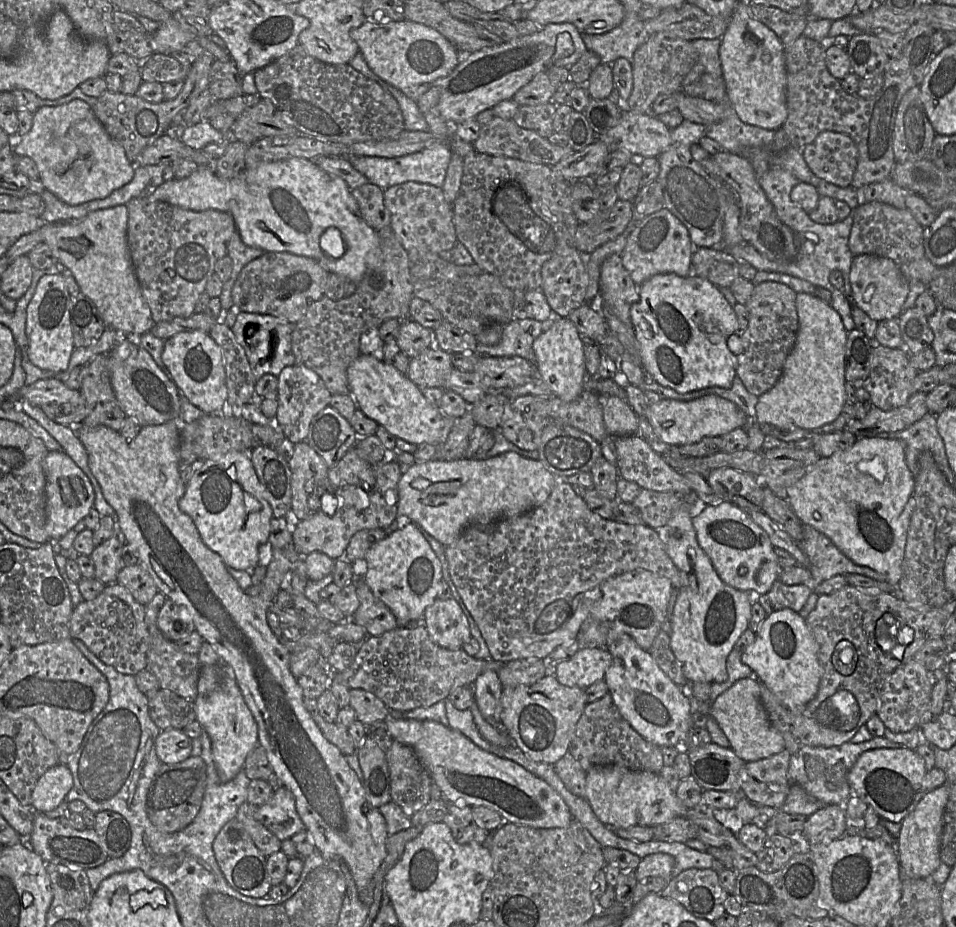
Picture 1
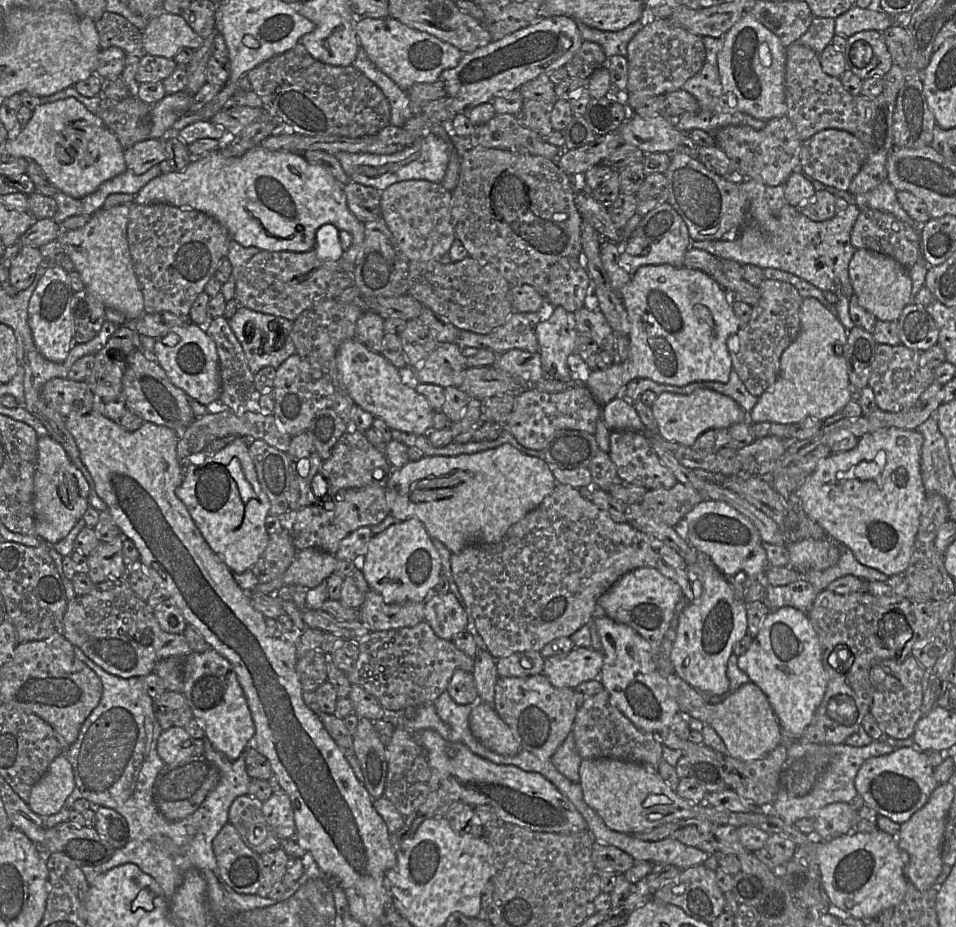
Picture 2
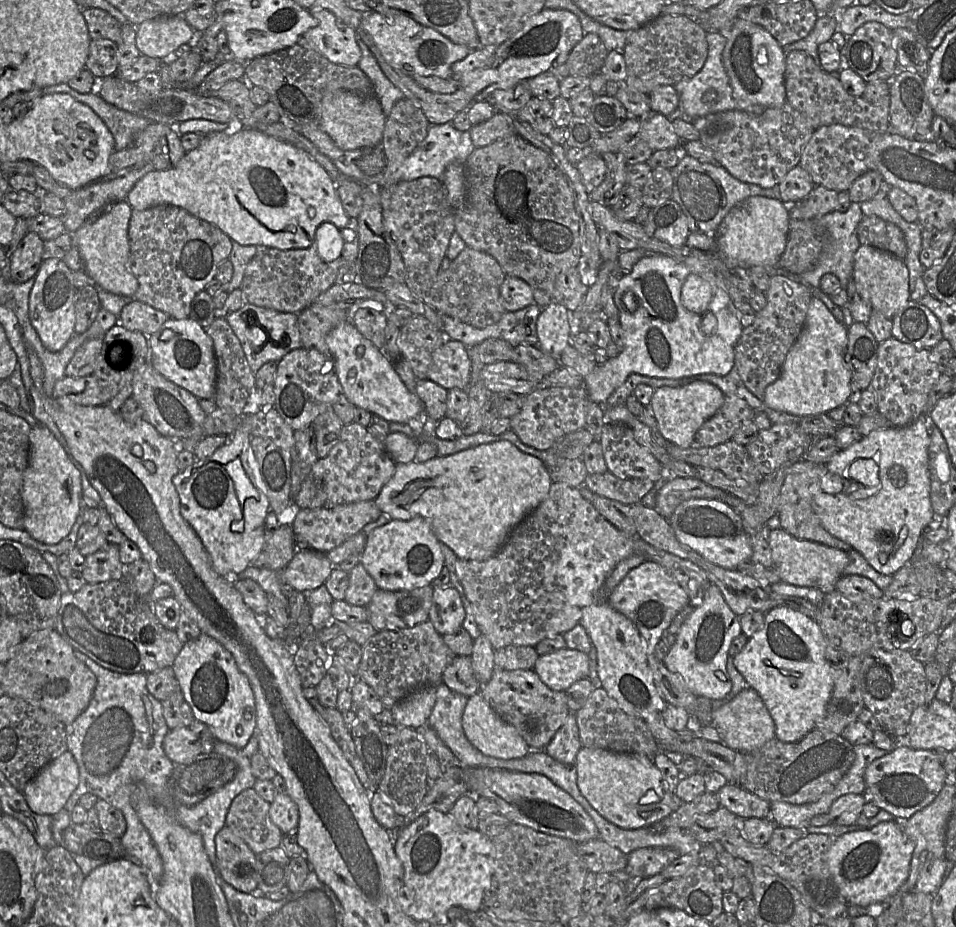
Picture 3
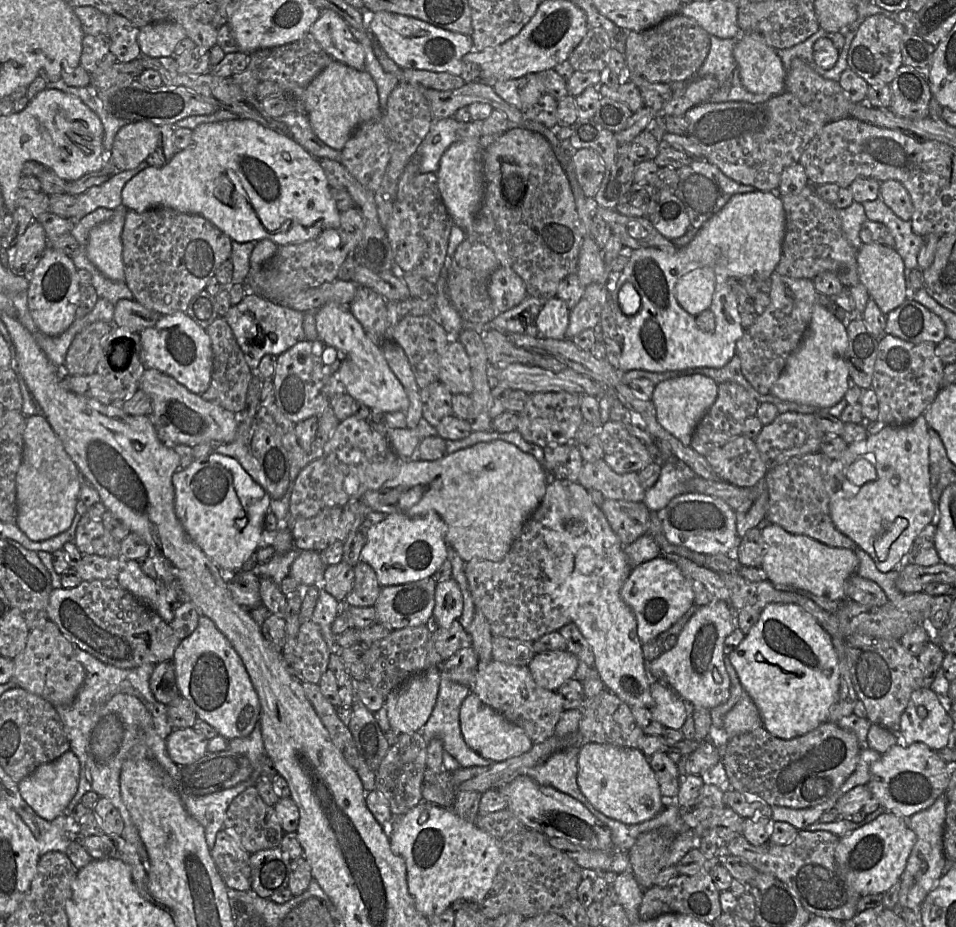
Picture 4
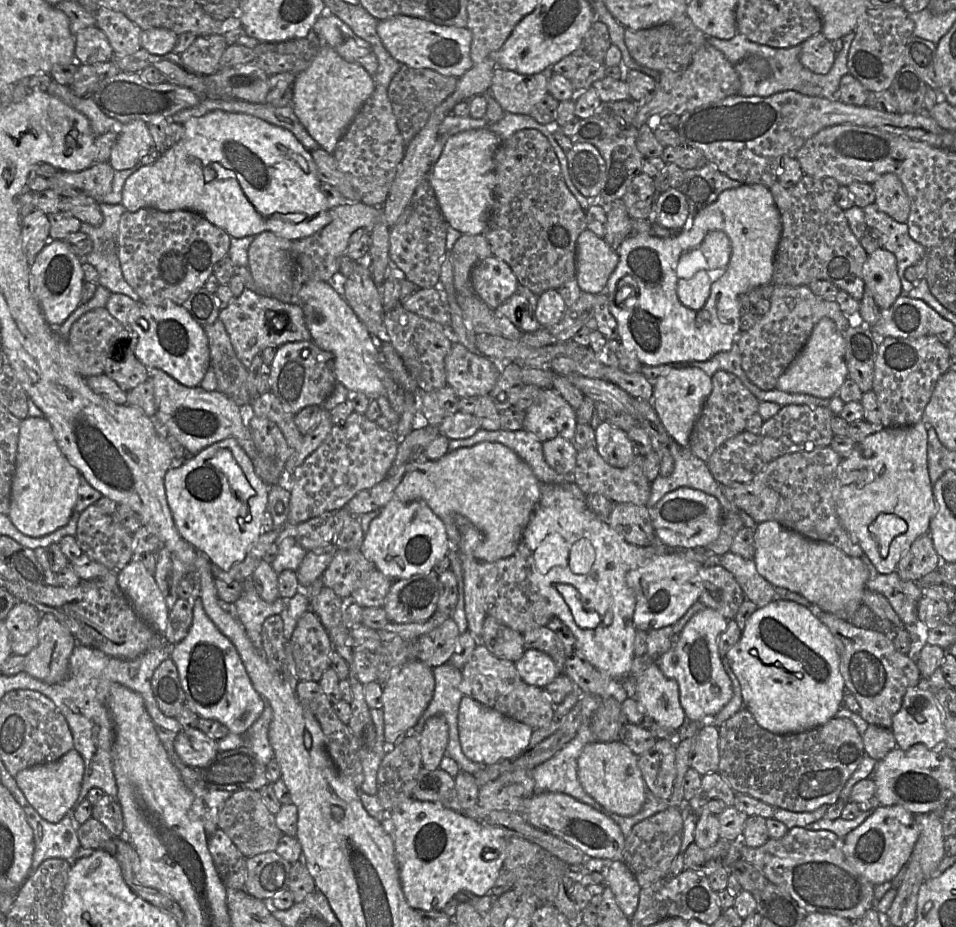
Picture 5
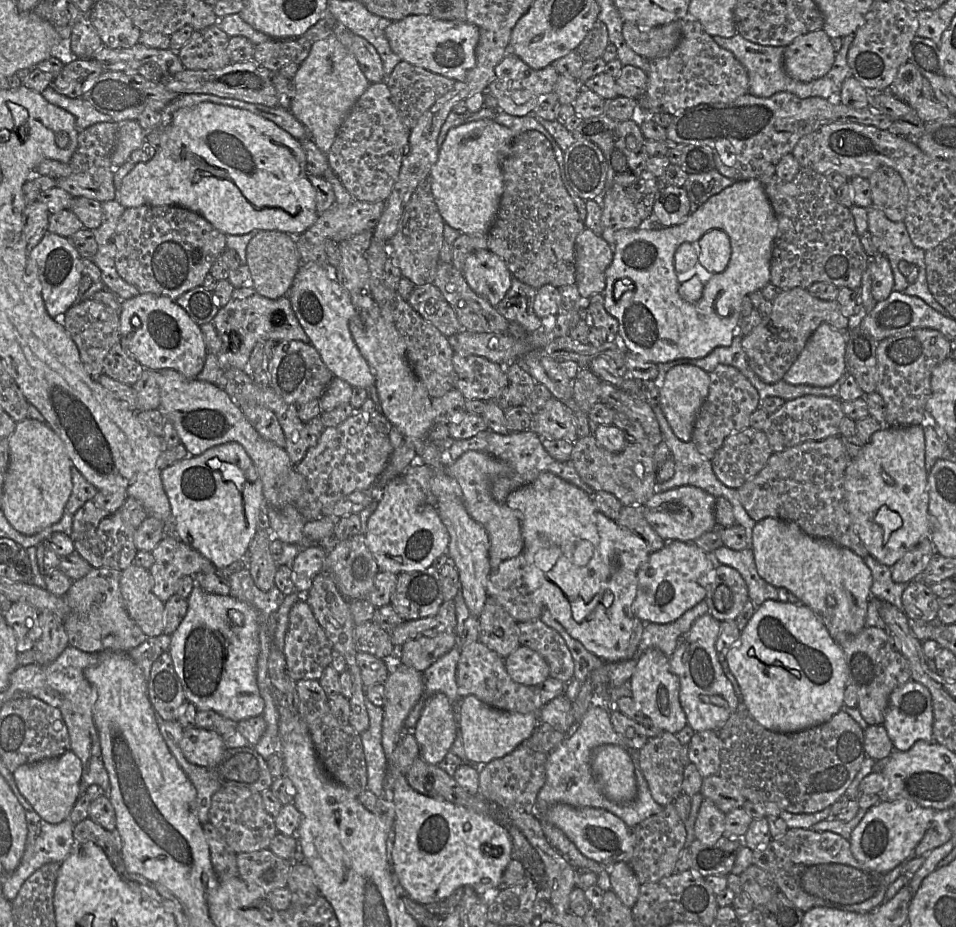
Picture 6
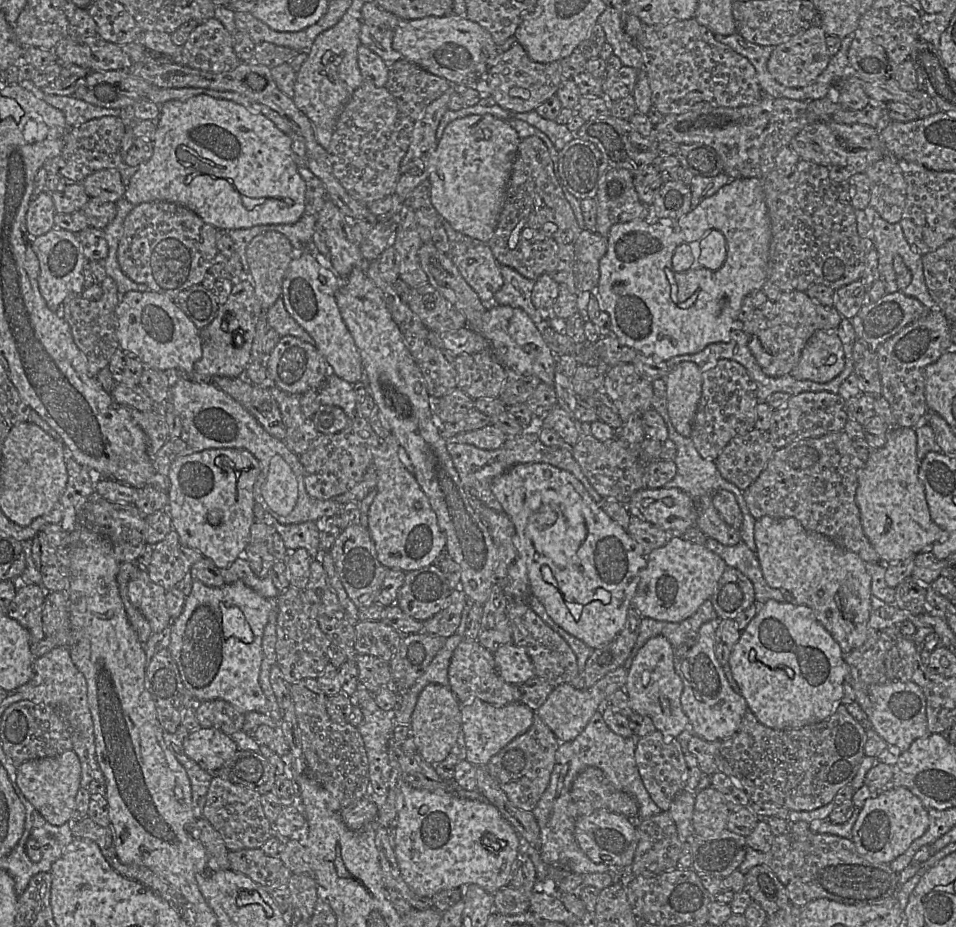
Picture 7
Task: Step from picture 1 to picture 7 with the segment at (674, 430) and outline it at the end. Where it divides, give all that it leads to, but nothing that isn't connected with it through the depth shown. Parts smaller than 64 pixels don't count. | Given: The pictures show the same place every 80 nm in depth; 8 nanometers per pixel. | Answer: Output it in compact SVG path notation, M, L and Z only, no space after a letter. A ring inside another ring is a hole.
M692 362L678 363L669 367L664 380L670 418L681 434L690 437L702 394L702 367Z

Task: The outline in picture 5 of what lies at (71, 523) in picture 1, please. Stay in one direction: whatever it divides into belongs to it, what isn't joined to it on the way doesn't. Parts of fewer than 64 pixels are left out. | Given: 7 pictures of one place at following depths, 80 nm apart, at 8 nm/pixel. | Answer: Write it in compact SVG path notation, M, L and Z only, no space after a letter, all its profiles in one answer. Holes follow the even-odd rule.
M28 416L20 422L18 446L11 484L8 517L22 534L38 538L65 526L77 501L80 472L59 449L45 417Z

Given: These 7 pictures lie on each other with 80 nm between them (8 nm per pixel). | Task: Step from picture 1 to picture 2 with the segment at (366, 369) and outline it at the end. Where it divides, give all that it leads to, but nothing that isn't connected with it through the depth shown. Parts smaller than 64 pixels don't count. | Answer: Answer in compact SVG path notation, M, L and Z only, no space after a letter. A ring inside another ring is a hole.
M357 339L343 342L336 353L341 387L357 406L381 418L391 430L426 435L432 430L434 411L425 396L414 388L414 381L394 367L382 354L368 350Z

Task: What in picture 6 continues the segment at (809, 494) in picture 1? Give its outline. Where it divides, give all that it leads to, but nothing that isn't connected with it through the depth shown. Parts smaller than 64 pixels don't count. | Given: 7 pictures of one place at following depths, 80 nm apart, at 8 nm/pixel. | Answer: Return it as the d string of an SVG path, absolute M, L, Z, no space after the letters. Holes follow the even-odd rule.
M921 425L887 428L875 432L848 464L843 486L854 531L869 555L879 563L891 568L908 550L921 540L930 538L929 484L925 466L925 436Z

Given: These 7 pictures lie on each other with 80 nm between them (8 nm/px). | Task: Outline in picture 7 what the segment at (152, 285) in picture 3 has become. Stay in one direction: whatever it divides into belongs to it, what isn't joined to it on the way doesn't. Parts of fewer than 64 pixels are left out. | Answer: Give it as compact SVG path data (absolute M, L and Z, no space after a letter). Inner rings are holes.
M150 202L133 205L120 231L118 264L128 278L174 297L193 286L202 285L217 253L216 233L216 229L179 204Z

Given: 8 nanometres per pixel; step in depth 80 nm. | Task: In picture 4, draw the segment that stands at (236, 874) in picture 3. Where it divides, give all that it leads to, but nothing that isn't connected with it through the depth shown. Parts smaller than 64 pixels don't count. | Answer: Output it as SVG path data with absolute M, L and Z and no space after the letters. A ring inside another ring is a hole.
M218 831L211 856L228 888L251 890L250 855L230 832Z

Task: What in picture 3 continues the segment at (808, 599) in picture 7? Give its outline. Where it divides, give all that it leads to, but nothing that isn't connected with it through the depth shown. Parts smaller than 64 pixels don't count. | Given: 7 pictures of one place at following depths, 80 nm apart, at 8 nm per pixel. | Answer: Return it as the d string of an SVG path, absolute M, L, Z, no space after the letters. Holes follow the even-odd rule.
M781 527L770 530L767 542L771 548L774 570L781 581L796 586L816 588L823 593L835 590L837 581L842 577L842 572L849 563L846 551L796 538Z

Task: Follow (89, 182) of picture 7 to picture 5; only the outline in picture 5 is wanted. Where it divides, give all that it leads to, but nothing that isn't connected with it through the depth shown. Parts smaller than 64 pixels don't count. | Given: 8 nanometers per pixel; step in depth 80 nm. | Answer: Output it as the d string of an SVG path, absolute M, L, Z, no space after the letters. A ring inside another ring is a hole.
M103 162L79 172L58 171L46 179L49 189L61 197L86 196L98 202L111 191L115 172L109 162Z

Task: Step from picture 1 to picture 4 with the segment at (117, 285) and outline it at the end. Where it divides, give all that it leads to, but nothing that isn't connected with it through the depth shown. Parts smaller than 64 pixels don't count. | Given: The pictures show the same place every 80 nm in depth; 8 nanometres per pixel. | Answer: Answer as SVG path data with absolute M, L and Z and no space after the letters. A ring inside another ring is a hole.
M122 205L113 216L95 226L89 233L86 254L89 261L108 279L125 281L122 259L122 231L127 210Z

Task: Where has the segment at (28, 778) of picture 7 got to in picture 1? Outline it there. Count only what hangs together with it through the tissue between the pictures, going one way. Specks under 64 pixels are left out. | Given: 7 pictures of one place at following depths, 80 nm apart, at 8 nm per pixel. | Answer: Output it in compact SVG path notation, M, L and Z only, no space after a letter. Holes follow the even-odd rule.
M58 763L38 780L31 796L36 812L46 813L57 808L73 787L73 777L66 764Z

